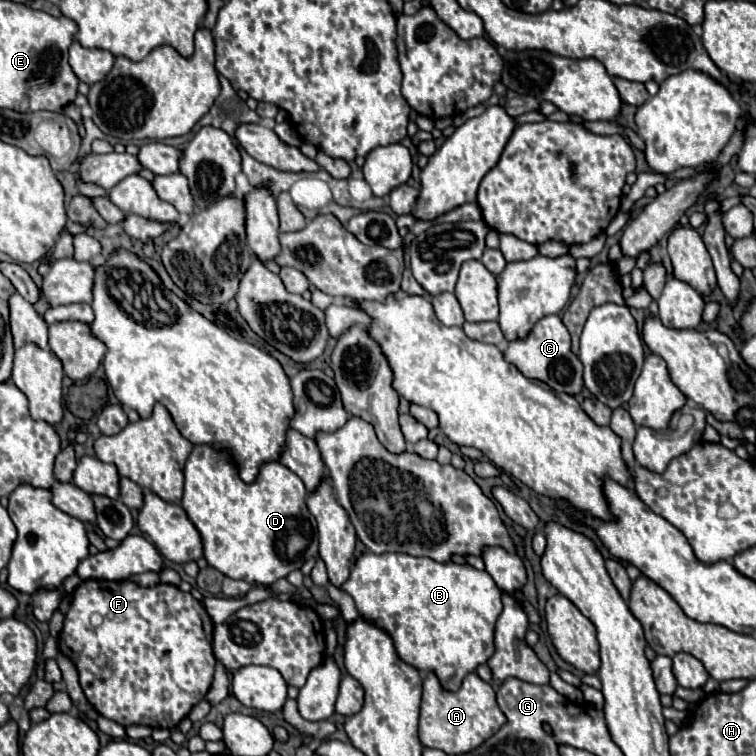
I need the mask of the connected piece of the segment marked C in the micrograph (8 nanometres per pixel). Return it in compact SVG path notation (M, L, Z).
M556 314L540 318L526 338L510 340L504 350L504 358L510 364L514 364L524 376L538 378L538 380L546 382L550 388L554 388L556 392L566 392L566 394L576 396L578 392L584 390L582 362L578 360L576 354L572 354L570 334L568 334L564 322L560 320L560 316L556 316Z

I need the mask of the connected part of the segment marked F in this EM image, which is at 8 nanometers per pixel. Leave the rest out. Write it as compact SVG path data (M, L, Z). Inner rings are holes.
M84 580L70 594L70 608L64 616L64 626L58 636L58 648L68 656L80 676L80 686L92 708L118 724L142 724L150 728L176 728L208 692L214 680L214 652L212 652L212 620L190 592L182 592L172 584L156 584L150 588L138 586L130 580ZM104 654L108 666L100 668L94 660Z

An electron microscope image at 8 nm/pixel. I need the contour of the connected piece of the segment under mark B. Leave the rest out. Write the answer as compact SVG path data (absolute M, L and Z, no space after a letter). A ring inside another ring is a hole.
M366 552L356 560L350 578L340 586L340 590L354 598L360 616L384 628L392 636L404 662L424 672L436 672L446 690L458 690L464 676L474 672L476 666L486 664L494 652L494 624L502 612L502 592L488 572L476 570L470 564L434 562L432 558L414 558L410 554Z

